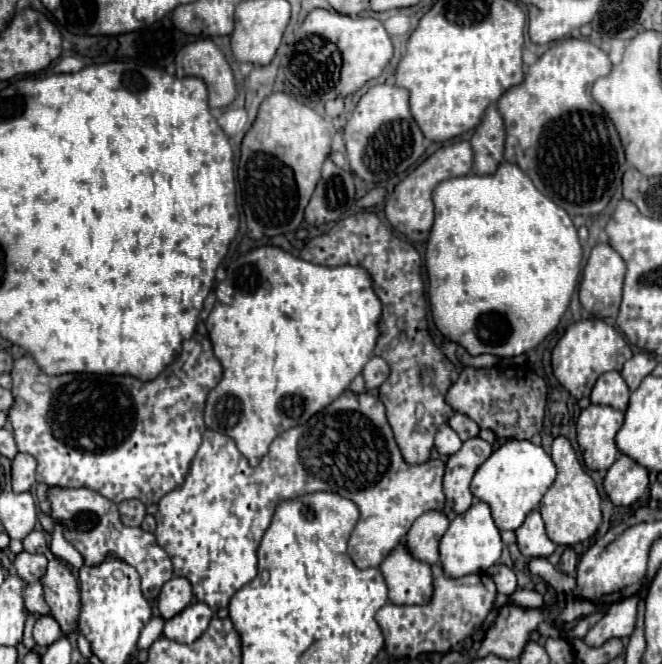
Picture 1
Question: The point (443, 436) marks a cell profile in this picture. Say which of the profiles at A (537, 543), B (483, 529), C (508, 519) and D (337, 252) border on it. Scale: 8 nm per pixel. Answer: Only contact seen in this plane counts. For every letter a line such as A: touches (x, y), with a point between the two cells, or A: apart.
A: apart
B: apart
C: apart
D: touches (435, 433)

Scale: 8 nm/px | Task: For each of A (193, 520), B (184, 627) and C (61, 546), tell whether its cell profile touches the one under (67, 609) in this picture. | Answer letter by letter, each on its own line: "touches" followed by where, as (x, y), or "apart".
A: apart
B: apart
C: touches (66, 563)

